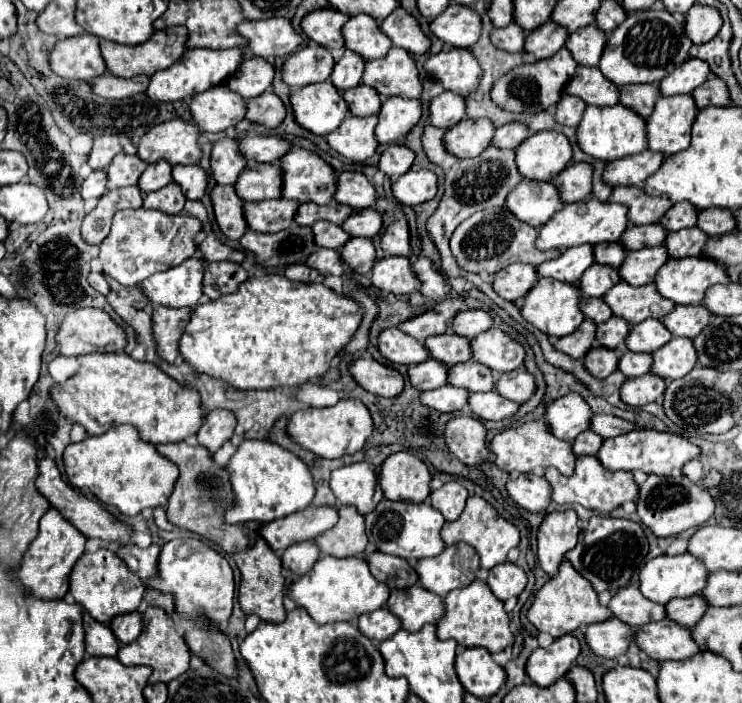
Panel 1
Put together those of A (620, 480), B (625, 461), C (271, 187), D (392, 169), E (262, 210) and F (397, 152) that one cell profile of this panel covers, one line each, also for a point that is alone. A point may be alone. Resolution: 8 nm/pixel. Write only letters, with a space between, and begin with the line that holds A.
A
B
C
D F
E

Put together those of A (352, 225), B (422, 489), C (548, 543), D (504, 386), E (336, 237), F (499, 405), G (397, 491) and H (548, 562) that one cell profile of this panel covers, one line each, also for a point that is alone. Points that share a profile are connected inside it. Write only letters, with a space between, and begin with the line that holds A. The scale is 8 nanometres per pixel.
A
B G
C H
D
E
F

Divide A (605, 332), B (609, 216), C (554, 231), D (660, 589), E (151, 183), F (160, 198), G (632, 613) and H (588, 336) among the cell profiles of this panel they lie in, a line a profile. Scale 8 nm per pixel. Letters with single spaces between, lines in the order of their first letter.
A
B C
D
E
F
G
H

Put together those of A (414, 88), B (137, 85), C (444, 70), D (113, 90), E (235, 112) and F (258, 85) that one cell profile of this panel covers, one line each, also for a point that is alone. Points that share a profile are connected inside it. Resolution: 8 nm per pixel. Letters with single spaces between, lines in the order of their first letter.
A
B D
C
E
F

